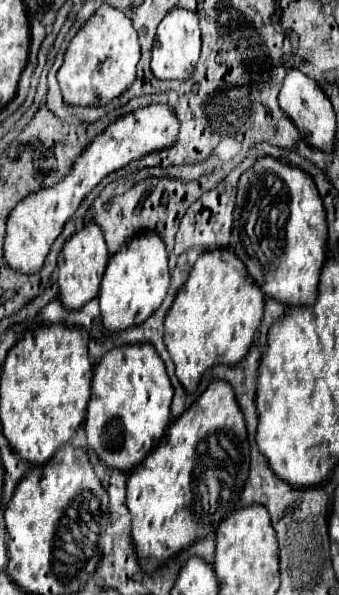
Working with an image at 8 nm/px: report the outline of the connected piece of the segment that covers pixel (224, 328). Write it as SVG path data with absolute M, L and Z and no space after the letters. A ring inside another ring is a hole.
M215 248L197 258L165 318L165 346L175 362L177 378L187 392L197 388L207 368L215 364L233 366L233 362L245 358L263 318L263 300L265 296L257 290L241 260L229 250Z

